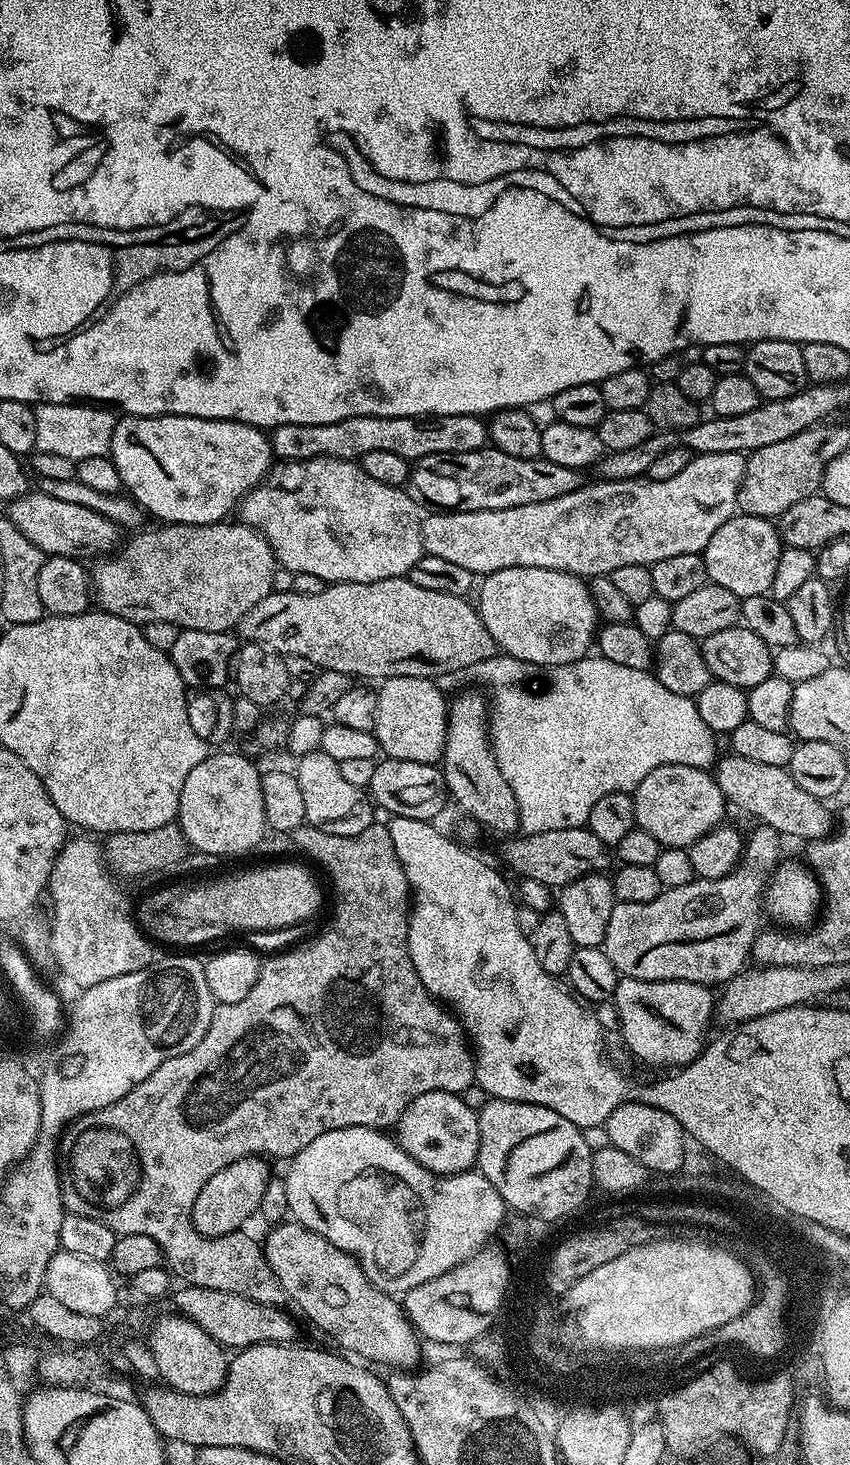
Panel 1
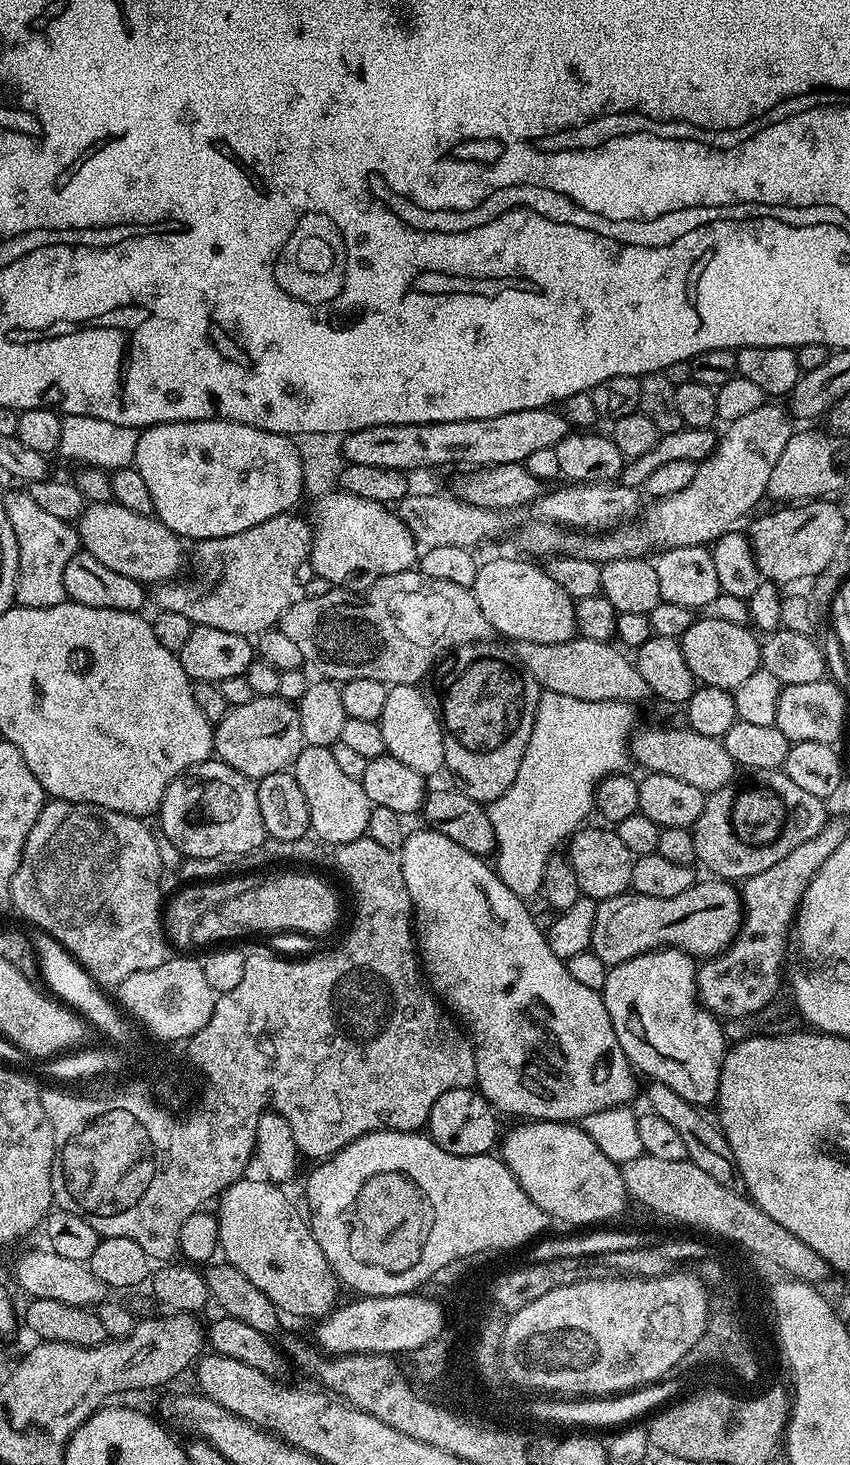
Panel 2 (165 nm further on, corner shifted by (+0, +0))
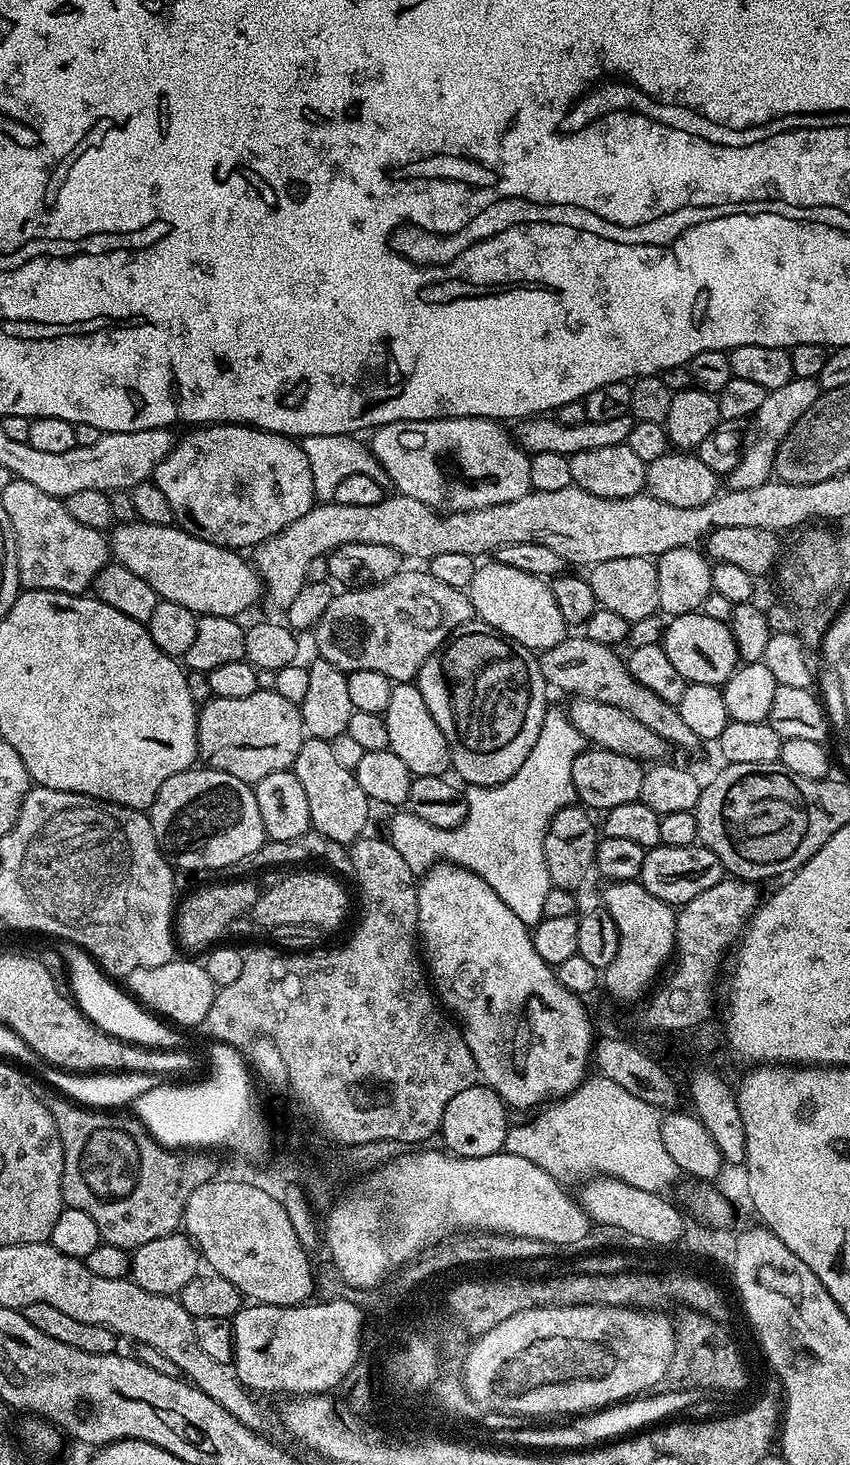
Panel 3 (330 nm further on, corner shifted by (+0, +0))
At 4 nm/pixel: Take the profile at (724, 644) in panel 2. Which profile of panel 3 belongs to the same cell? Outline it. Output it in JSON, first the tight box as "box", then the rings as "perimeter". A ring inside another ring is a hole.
{"box":[662,610,741,686],"perimeter":[[[702,610],[671,617],[664,630],[662,647],[674,670],[678,670],[688,684],[722,686],[741,663],[731,627],[718,618],[706,618]]]}

